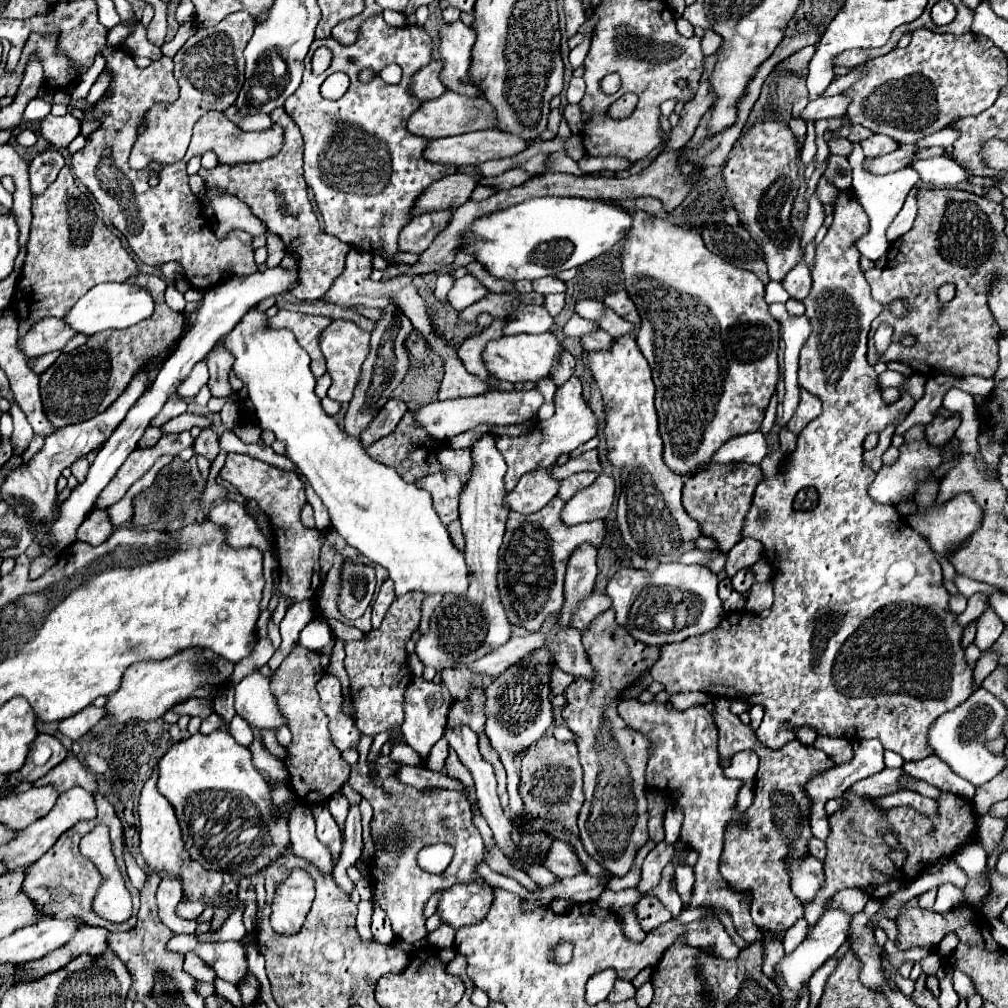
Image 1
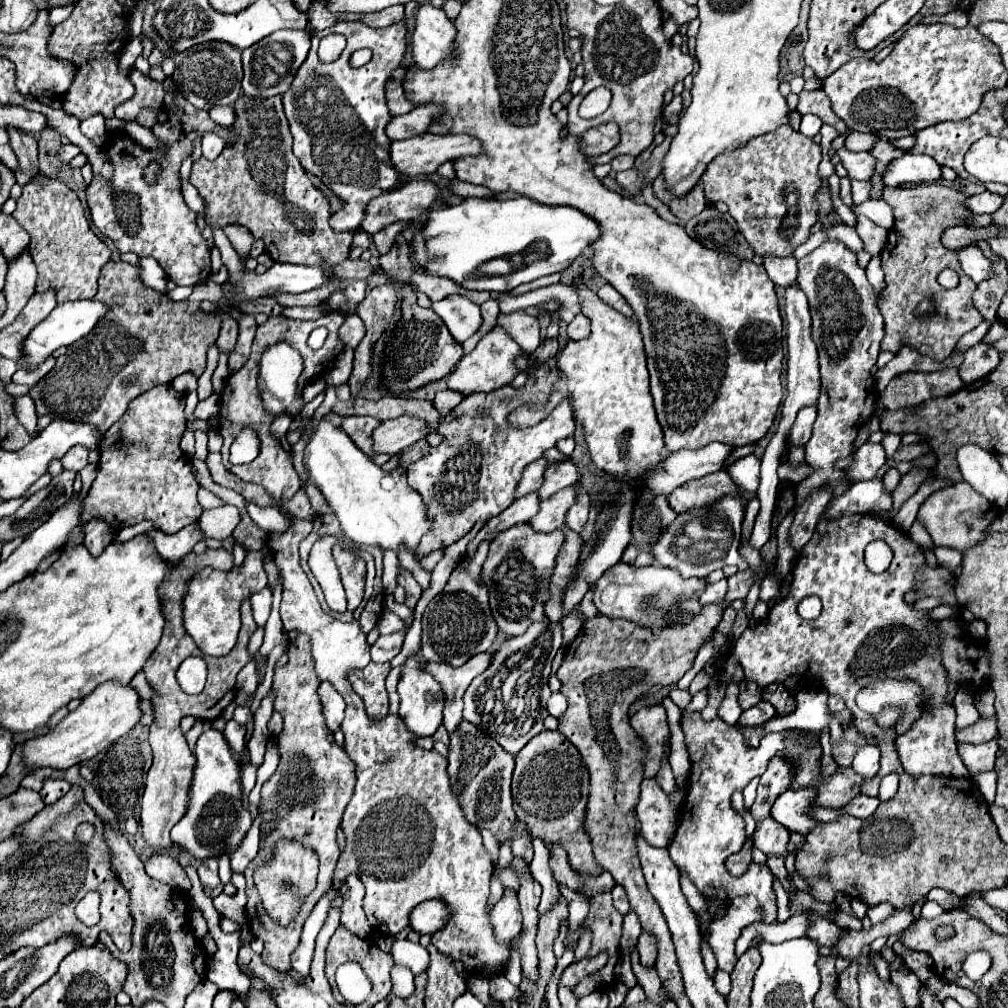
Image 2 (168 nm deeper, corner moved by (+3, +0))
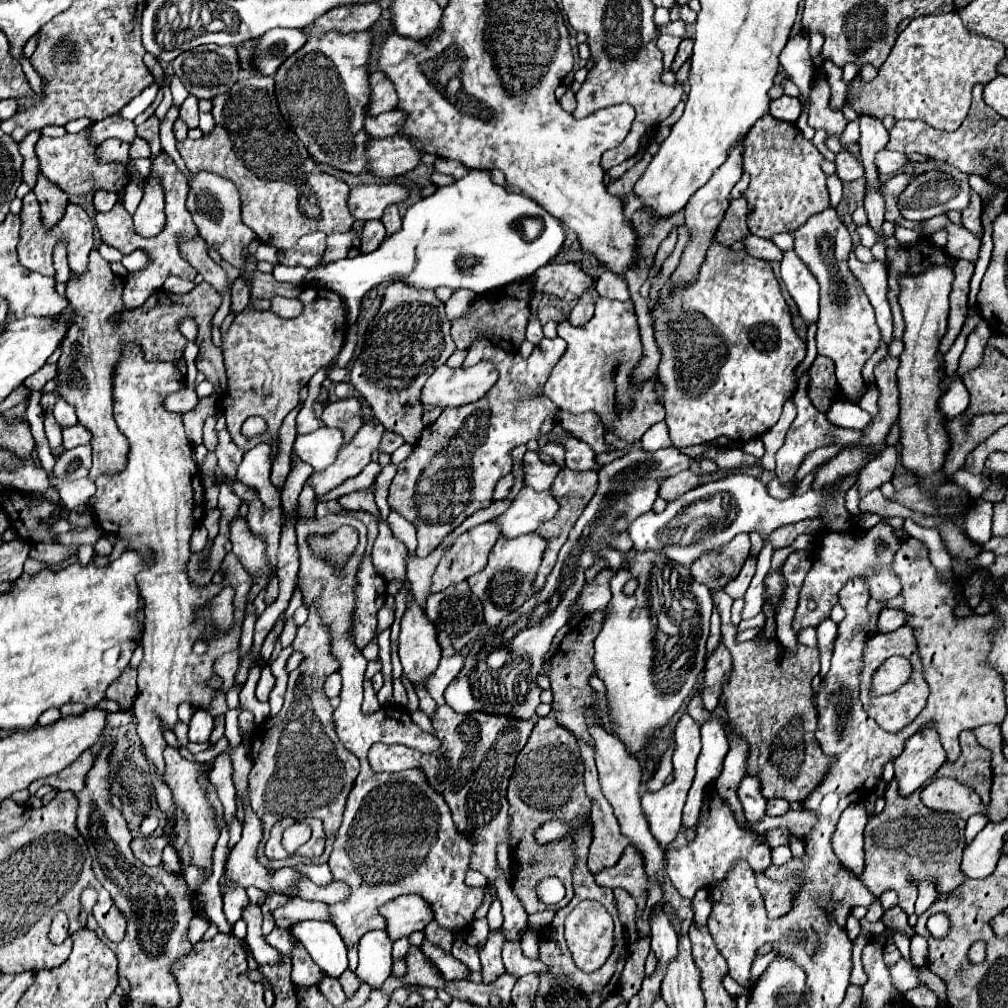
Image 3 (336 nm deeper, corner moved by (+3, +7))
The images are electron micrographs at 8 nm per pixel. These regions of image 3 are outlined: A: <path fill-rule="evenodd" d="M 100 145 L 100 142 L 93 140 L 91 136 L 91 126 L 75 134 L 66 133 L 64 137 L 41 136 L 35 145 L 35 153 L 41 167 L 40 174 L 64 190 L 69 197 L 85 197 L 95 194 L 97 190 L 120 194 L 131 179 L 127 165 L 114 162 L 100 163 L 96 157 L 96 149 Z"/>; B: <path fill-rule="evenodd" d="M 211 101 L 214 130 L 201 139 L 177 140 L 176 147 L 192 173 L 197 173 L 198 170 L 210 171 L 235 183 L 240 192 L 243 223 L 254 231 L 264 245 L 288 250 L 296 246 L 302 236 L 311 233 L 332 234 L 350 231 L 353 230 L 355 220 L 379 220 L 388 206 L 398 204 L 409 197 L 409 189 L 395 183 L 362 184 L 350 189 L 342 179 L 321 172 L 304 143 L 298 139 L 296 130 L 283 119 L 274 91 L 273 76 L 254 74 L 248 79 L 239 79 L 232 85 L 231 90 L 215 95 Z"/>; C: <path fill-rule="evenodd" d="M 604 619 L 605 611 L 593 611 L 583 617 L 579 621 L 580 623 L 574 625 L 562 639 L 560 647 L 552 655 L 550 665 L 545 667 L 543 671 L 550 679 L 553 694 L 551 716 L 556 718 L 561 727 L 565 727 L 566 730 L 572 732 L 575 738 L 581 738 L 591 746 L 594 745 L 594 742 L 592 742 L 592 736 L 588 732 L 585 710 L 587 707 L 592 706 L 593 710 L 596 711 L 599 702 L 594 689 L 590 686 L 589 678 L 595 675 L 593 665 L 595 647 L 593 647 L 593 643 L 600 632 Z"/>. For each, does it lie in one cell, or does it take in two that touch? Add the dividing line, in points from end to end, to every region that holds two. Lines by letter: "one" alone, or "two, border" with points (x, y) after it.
A: one
B: two, border (350, 189), (347, 194), (346, 204), (347, 209), (355, 219)
C: one

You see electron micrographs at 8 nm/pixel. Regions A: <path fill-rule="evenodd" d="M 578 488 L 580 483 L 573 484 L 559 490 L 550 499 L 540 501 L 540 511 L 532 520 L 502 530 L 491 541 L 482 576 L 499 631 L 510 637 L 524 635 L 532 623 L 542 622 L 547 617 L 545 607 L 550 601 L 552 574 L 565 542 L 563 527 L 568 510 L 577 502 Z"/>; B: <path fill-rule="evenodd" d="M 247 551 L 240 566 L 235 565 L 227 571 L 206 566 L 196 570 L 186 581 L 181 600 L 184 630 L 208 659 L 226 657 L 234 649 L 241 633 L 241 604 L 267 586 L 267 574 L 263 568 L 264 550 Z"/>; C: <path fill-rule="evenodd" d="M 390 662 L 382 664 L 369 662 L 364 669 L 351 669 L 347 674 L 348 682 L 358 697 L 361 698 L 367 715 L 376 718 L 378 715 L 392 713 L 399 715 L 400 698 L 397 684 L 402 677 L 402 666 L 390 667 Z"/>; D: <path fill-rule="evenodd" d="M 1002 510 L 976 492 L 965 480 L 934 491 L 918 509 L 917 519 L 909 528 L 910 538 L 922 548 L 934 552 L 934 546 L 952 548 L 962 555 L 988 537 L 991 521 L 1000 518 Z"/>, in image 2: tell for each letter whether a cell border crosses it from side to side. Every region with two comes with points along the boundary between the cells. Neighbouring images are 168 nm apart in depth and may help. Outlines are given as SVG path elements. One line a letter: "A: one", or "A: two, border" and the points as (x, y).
A: two, border (529, 522), (534, 529), (540, 532), (552, 531), (558, 528), (562, 529)
B: one
C: two, border (391, 668), (383, 682), (387, 692), (387, 701), (389, 703), (387, 710), (389, 712)
D: two, border (917, 518), (925, 527), (934, 545)

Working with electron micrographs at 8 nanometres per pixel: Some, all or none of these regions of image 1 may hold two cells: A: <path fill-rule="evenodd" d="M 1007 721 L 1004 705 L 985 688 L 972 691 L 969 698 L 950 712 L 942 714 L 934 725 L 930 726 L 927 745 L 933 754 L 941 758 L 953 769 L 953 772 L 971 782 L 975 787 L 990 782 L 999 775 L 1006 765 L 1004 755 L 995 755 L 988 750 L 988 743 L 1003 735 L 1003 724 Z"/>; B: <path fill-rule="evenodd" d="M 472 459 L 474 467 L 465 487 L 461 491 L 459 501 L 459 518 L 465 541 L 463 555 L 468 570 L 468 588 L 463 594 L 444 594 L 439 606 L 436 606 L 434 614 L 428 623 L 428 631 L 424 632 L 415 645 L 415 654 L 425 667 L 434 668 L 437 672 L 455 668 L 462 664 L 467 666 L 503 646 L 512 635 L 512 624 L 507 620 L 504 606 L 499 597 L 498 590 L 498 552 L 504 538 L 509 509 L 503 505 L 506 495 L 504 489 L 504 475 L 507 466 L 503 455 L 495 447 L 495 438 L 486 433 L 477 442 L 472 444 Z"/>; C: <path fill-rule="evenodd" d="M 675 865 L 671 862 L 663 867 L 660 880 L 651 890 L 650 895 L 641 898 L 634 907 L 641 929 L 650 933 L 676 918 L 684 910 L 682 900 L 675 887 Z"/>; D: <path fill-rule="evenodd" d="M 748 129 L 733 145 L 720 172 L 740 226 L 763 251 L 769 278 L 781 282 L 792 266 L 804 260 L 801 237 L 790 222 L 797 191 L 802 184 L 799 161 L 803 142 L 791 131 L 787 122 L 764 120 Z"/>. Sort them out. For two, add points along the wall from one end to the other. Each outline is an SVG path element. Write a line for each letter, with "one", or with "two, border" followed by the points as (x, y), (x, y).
A: one
B: one
C: two, border (649, 895), (653, 895), (673, 917)
D: one

